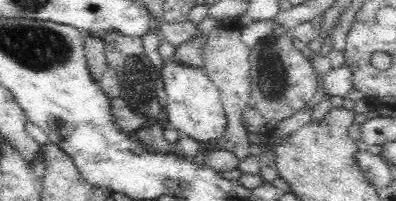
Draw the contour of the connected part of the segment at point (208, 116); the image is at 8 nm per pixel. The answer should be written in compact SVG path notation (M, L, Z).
M166 62L162 70L167 94L166 120L170 128L175 128L181 135L188 136L196 145L219 143L226 140L228 117L224 110L218 90L205 76L202 69L178 67L174 62Z

